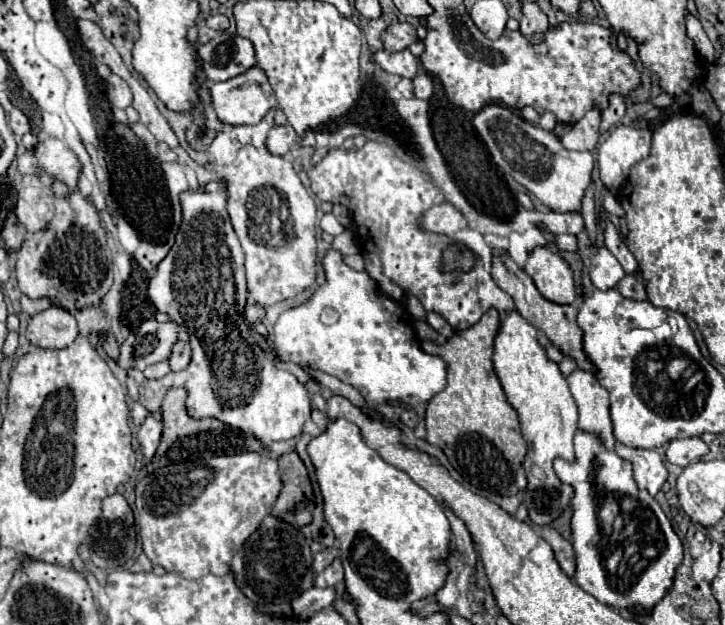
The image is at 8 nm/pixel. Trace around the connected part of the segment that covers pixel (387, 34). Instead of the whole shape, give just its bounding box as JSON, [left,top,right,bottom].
[382,22,418,50]

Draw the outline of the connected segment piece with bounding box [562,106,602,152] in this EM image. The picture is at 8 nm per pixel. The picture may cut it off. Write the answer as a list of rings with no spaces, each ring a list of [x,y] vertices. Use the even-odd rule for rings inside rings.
[[[594,106],[586,112],[586,116],[572,126],[568,134],[562,136],[562,144],[570,150],[588,150],[594,152],[600,138],[600,108]]]

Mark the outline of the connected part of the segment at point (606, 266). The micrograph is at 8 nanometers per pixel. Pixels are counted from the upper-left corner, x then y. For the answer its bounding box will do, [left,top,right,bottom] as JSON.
[590,248,624,290]

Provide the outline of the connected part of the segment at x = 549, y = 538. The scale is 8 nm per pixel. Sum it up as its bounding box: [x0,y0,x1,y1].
[540,526,574,576]

